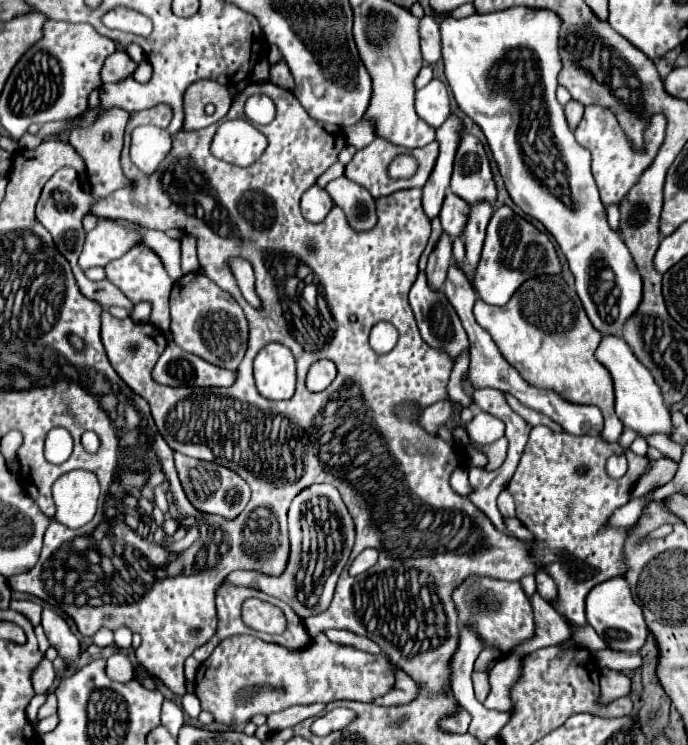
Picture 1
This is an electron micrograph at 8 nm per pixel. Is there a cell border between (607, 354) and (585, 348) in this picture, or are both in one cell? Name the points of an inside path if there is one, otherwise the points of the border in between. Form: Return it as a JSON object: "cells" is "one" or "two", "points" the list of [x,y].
{"cells":"two","points":[[602,336],[599,347],[595,351],[595,357],[609,371],[613,380],[615,413],[622,421],[624,428]]}

